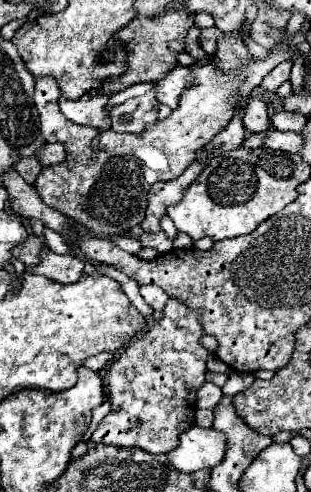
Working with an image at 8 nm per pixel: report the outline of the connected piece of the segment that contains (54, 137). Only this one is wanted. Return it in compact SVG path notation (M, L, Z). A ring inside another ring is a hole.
M282 33L276 45L272 45L266 57L256 59L248 57L242 65L224 73L216 69L216 61L208 57L204 65L202 59L196 59L188 71L190 77L198 83L192 83L180 97L178 107L162 121L148 125L144 133L130 135L130 133L116 133L96 131L94 127L82 127L68 121L58 109L58 85L52 77L42 77L36 81L36 95L34 103L40 113L40 131L46 141L58 141L66 149L66 159L58 165L46 167L40 171L34 187L40 193L40 199L70 217L82 229L102 235L114 237L122 235L124 231L136 227L144 219L146 211L146 195L148 189L156 181L172 181L192 163L194 151L202 149L224 125L228 125L228 113L232 109L240 109L244 101L250 97L252 89L262 83L262 79L282 61L294 57L292 35ZM100 135L98 147L90 147L90 139Z

